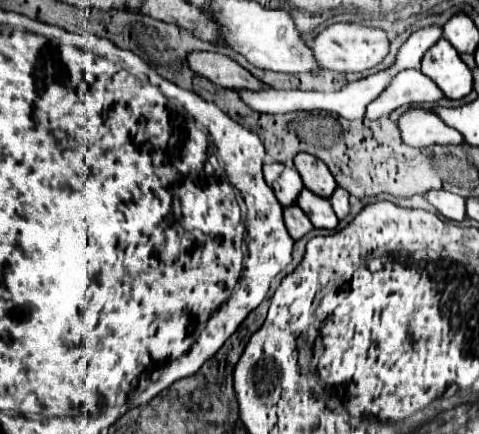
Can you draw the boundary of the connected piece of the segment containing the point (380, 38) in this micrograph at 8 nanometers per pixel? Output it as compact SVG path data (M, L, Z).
M336 22L326 26L310 44L310 50L320 68L334 72L364 72L382 62L388 52L388 36L380 28L364 26L358 22Z

